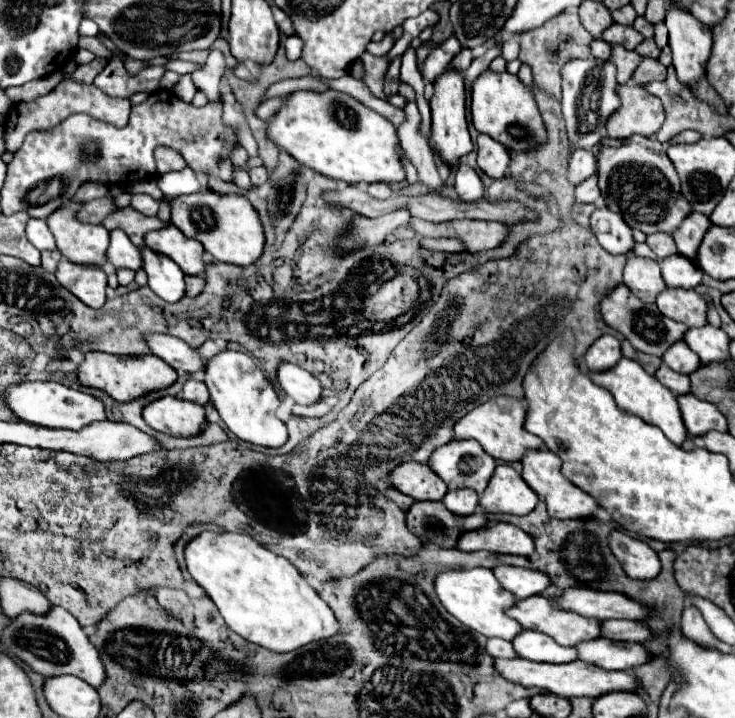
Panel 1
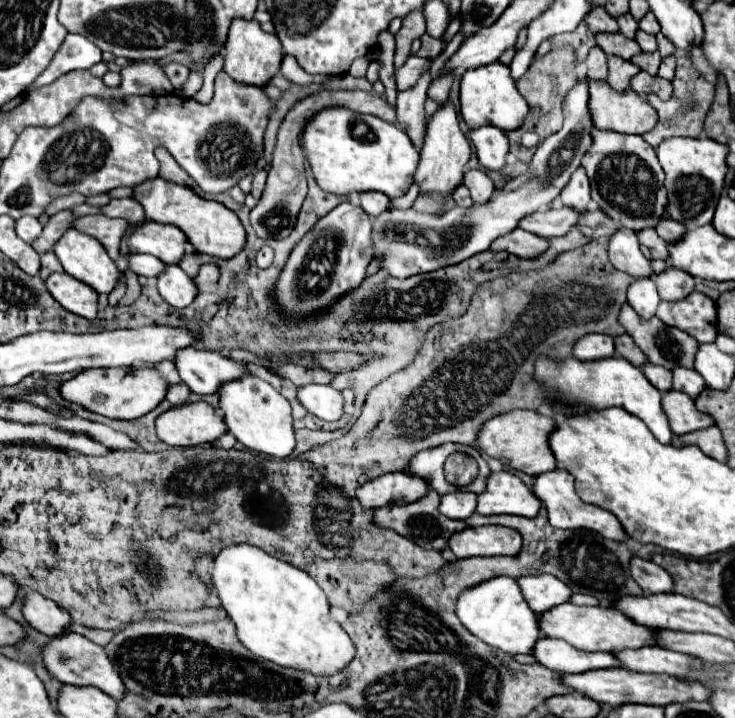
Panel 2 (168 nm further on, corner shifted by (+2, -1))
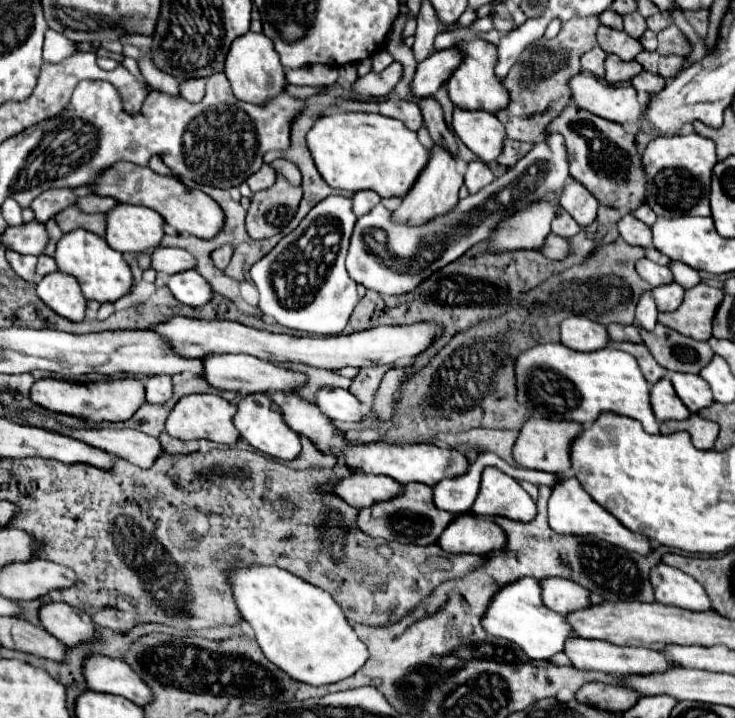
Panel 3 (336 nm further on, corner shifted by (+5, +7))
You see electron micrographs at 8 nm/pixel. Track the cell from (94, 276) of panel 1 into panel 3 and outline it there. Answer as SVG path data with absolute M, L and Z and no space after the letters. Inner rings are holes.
M62 271L50 273L36 285L36 293L60 317L68 317L74 323L84 319L86 299L74 277L62 275Z

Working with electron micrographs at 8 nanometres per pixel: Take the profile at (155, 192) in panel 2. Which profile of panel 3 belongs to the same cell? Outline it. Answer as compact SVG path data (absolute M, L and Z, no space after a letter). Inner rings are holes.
M132 163L110 165L110 169L104 169L88 187L100 197L114 197L120 203L144 205L154 209L178 233L190 233L200 239L210 239L218 235L224 225L224 213L214 199L210 199L200 189L188 189L182 181L178 181L172 175L158 175L150 167L140 167Z

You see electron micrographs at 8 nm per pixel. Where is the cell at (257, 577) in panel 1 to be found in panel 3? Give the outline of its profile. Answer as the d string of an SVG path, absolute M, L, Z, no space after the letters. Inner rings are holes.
M236 567L230 571L232 593L242 617L256 633L266 657L286 675L308 685L330 685L352 677L368 661L368 649L346 621L340 605L320 587L280 567Z

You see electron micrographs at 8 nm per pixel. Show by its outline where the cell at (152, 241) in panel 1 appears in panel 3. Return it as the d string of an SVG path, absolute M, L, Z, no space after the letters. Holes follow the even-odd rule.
M118 203L106 215L108 245L120 253L138 253L158 247L164 237L164 219L152 209Z

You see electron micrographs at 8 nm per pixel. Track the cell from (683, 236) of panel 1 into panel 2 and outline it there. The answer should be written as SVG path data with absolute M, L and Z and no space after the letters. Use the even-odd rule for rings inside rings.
M663 219L655 231L659 233L659 237L663 237L667 243L677 243L681 241L681 237L687 233L687 227L681 225L679 221L673 221L673 219Z

